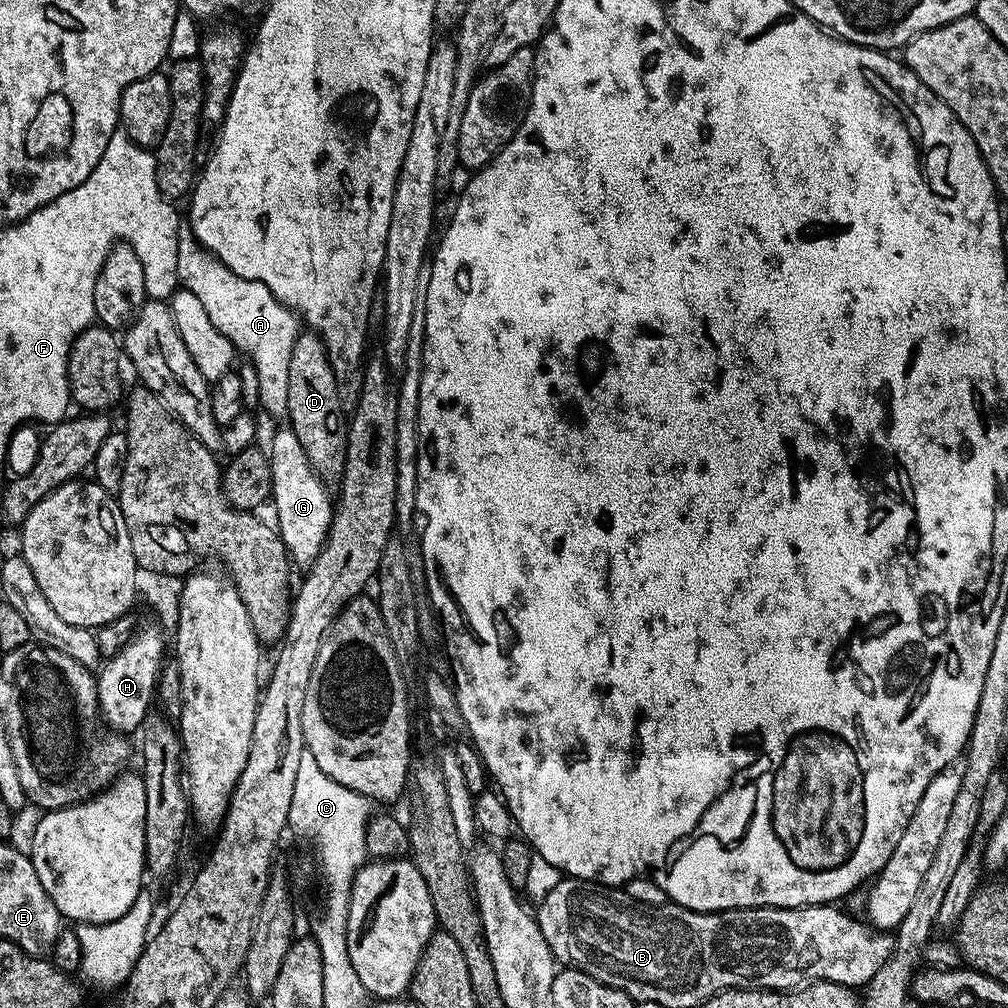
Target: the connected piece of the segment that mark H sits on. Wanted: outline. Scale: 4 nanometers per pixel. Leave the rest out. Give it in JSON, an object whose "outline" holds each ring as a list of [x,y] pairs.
{"outline":[[[137,627],[126,646],[122,646],[118,654],[103,661],[96,676],[96,707],[99,719],[111,731],[117,734],[132,734],[132,731],[135,728],[137,731],[150,715],[148,707],[153,707],[158,677],[165,661],[164,637],[165,633],[159,627]]]}

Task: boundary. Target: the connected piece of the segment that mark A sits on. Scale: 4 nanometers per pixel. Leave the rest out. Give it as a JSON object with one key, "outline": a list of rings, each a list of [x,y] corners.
{"outline":[[[187,226],[181,227],[178,238],[178,278],[180,287],[190,290],[190,294],[196,295],[202,302],[210,322],[218,326],[220,333],[232,343],[233,349],[239,355],[241,352],[247,363],[254,366],[258,374],[259,407],[264,407],[272,416],[287,417],[286,390],[290,390],[290,350],[294,350],[294,342],[302,331],[302,324],[296,313],[290,311],[282,302],[278,302],[278,298],[274,298],[274,294],[265,284],[234,274],[234,270],[227,268],[216,256],[200,247],[192,229]]]}

